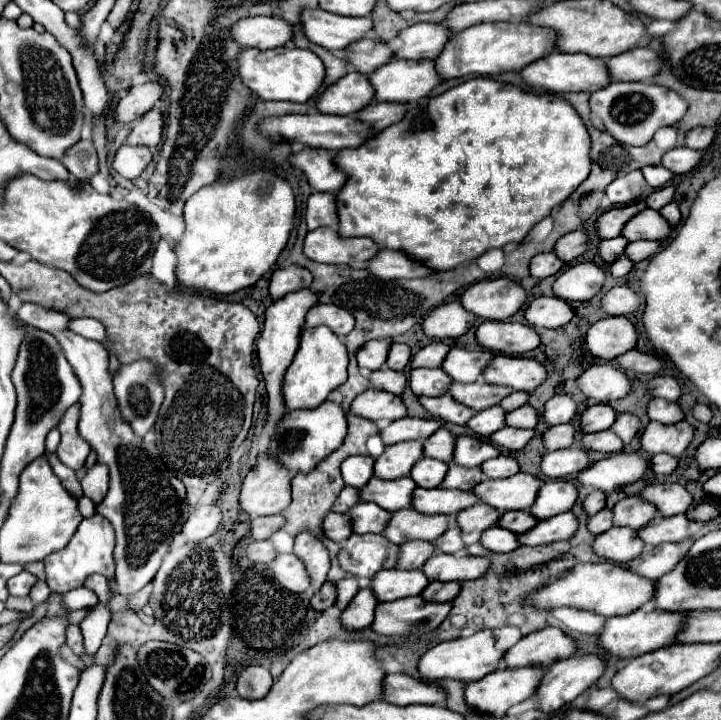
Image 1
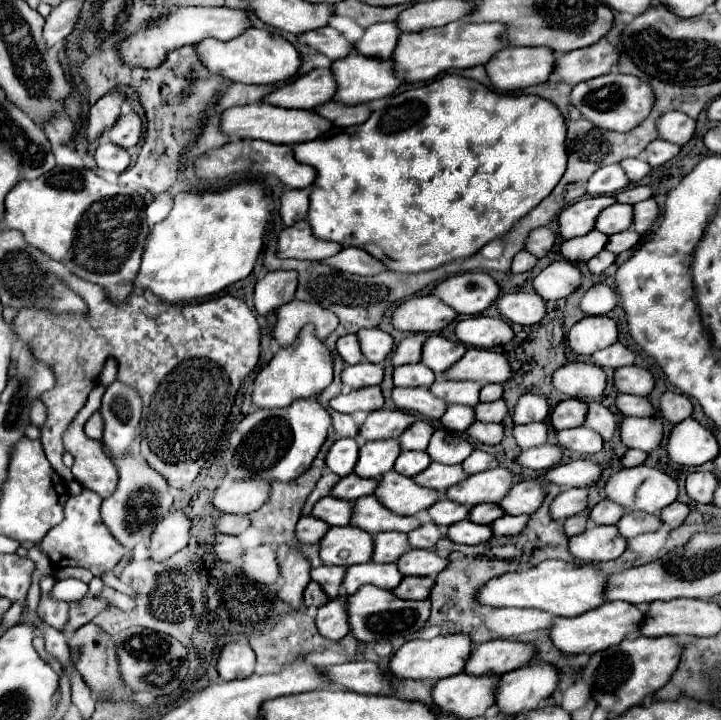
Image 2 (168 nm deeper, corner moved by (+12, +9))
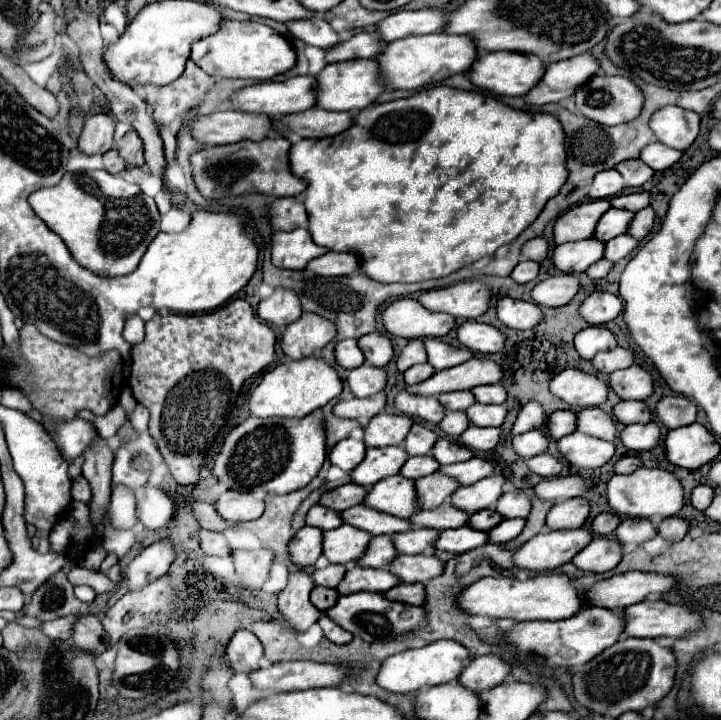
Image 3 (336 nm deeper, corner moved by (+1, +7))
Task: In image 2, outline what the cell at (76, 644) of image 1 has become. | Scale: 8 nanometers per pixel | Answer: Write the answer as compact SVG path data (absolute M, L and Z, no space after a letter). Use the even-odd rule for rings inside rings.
M42 594L40 596L40 604L38 604L38 618L42 622L46 622L48 626L64 632L66 624L68 624L68 604L66 602L56 602L56 600L50 600L48 594Z

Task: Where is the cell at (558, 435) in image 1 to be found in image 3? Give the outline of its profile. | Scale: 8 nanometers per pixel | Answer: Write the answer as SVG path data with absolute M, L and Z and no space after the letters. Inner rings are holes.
M531 430L513 438L513 450L521 458L531 458L547 450L547 438L541 430Z

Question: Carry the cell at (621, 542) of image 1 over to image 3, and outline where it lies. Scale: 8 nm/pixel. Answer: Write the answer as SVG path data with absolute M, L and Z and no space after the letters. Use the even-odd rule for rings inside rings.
M595 536L589 546L585 546L575 558L573 564L583 570L583 572L593 572L593 574L603 574L613 570L623 556L621 544L609 538Z

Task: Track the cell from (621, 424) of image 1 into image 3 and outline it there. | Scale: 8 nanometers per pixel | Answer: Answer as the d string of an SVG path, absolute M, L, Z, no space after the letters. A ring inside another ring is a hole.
M601 408L579 410L577 412L577 432L589 434L601 440L609 440L609 442L617 438L615 420L609 414L605 414Z

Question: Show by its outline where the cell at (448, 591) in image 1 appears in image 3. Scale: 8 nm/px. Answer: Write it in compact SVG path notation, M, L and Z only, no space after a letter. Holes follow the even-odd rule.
M401 584L393 586L391 590L385 592L385 598L391 602L403 602L411 606L423 606L425 602L425 586L423 584Z

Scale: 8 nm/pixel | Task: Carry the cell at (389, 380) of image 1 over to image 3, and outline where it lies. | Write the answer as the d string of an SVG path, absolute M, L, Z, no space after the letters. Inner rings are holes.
M367 364L349 370L347 376L347 384L357 398L367 398L381 392L385 388L385 380L387 380L385 368L375 368Z

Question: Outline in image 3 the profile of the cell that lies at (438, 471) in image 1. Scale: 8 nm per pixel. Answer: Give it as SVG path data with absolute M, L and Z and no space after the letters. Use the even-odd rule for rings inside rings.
M415 456L415 458L407 458L407 462L403 464L403 468L399 470L401 476L405 478L411 478L411 480L417 480L421 476L427 476L427 474L433 474L439 470L439 462L433 458L433 456Z

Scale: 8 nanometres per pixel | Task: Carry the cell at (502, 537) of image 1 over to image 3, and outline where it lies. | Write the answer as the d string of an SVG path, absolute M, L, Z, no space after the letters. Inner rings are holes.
M461 526L455 530L443 530L435 542L437 550L453 552L453 554L463 554L473 548L479 548L487 542L487 534L473 530L469 526Z

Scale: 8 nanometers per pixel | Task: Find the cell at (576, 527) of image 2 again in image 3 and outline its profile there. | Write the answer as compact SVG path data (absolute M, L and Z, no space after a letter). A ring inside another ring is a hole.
M583 528L543 532L525 542L515 554L513 562L517 568L531 572L555 570L569 562L577 552L581 552L591 542L591 532Z

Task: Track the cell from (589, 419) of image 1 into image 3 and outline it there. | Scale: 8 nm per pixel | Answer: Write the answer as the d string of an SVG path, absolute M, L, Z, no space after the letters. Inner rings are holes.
M559 410L559 412L553 412L547 420L547 430L551 434L553 440L557 438L563 438L571 432L575 432L575 412L573 410Z

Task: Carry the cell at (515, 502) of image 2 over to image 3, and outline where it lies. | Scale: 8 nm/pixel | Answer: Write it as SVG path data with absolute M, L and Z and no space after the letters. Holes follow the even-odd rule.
M505 492L499 500L497 500L497 508L495 508L503 518L527 518L529 510L531 510L531 502L525 494L521 492Z

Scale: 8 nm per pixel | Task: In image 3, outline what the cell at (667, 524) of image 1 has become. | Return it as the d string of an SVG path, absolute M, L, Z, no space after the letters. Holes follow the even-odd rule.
M625 518L615 530L615 536L623 546L641 546L643 542L655 536L655 534L649 534L655 530L657 530L657 522L649 518Z

